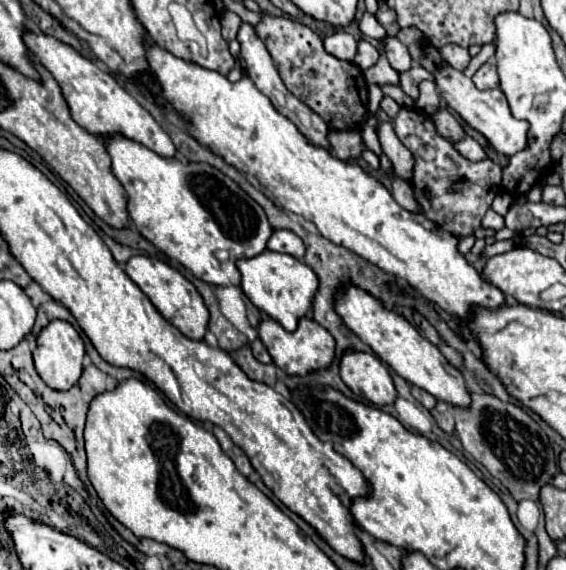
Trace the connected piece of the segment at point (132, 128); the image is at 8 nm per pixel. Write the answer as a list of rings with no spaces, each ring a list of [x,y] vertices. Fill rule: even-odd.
[[[25,30],[25,46],[33,52],[33,56],[53,74],[57,84],[61,86],[63,98],[69,106],[71,118],[83,126],[87,132],[103,138],[109,134],[121,134],[125,138],[131,138],[149,150],[157,152],[163,158],[173,158],[175,156],[175,146],[167,132],[153,120],[153,116],[129,94],[125,92],[119,82],[103,72],[99,66],[95,66],[91,60],[83,58],[75,48],[69,44],[43,34],[43,32],[33,32]]]

